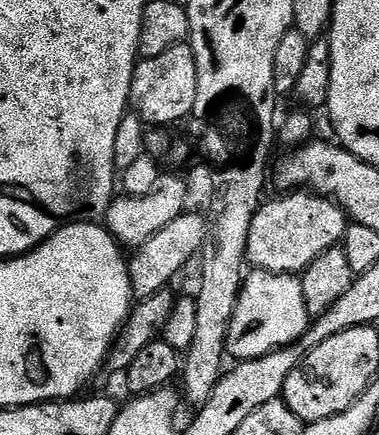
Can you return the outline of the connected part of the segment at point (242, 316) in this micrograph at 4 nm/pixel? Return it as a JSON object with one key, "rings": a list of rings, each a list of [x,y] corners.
{"rings":[[[253,270],[240,286],[237,305],[229,322],[226,351],[236,361],[260,358],[300,340],[309,328],[310,316],[296,275],[271,275]]]}

